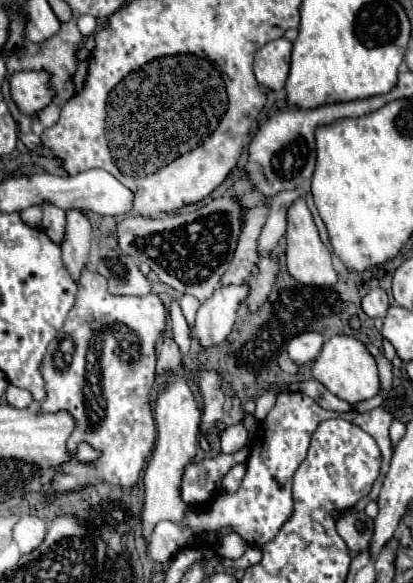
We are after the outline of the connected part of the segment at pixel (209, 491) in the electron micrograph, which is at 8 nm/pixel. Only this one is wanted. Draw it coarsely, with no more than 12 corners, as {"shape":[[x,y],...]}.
{"shape":[[248,448],[188,464],[180,496],[204,504],[220,490],[220,478],[248,460]]}

